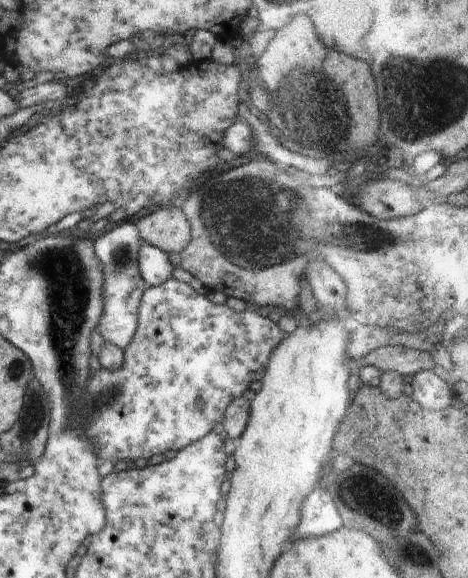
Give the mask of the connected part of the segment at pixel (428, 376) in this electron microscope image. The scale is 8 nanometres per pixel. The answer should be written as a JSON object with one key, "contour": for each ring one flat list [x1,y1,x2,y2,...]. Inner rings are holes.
{"contour":[[434,371,416,373,412,381,412,391,412,400,418,401,422,409,430,411,442,411,446,405,450,405,452,399,452,388]]}

